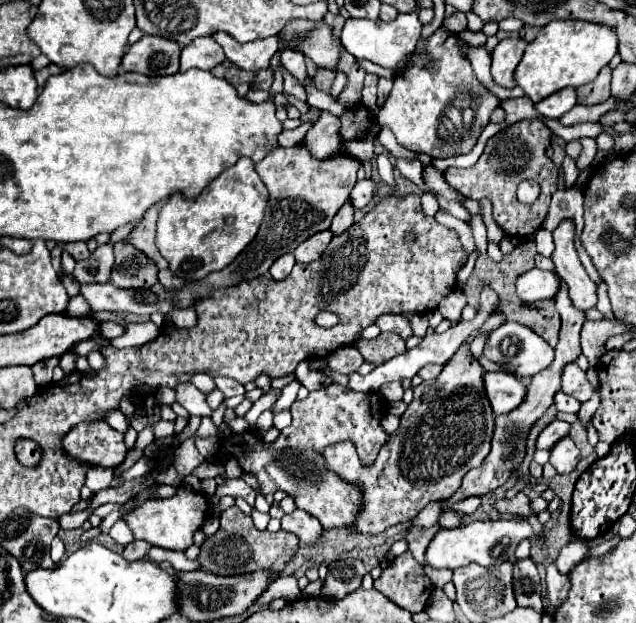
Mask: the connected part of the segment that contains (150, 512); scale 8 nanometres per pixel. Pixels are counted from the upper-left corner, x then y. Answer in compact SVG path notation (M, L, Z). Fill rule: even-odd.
M178 487L176 495L170 499L148 499L132 513L124 517L126 525L134 533L136 539L148 541L150 545L172 549L172 551L186 551L194 543L194 533L202 527L204 519L210 515L210 501L204 493L192 491L186 487Z

